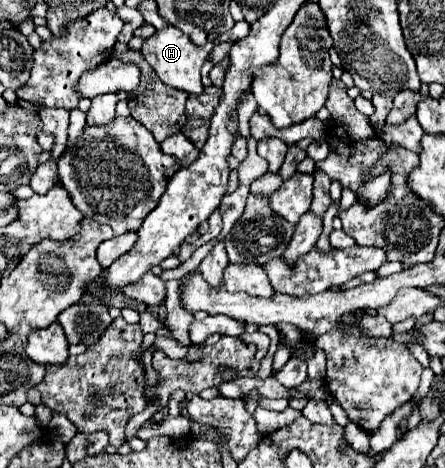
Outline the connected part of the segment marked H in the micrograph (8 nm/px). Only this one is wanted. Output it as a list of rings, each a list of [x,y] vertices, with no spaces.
[[[168,26],[164,30],[158,30],[152,38],[146,38],[146,42],[142,46],[142,56],[146,58],[146,62],[154,68],[154,72],[166,86],[184,90],[188,94],[202,94],[204,86],[202,86],[202,78],[200,78],[200,70],[202,70],[202,64],[206,62],[208,54],[212,52],[212,46],[214,44],[206,44],[206,46],[198,48],[188,40],[188,36],[182,30]]]

